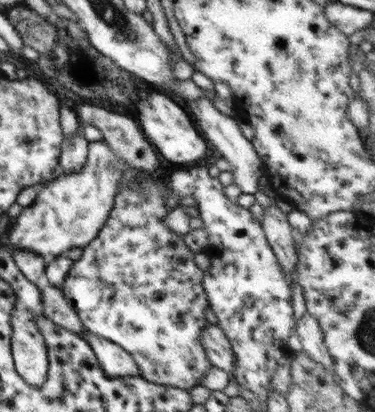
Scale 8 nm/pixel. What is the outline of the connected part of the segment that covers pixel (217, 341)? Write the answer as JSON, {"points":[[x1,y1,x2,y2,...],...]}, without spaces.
{"points":[[207,323,207,327,201,333,201,344,205,346,205,352,212,366,229,374,233,372,236,367,236,356,229,338,217,324]]}

